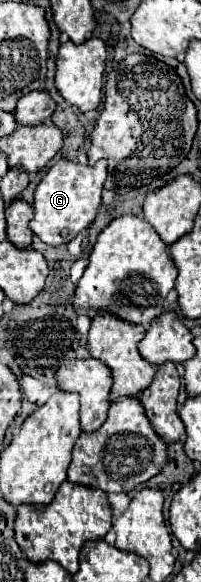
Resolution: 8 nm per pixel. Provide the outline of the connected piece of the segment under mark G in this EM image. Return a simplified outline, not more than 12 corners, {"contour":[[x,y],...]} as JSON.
{"contour":[[60,159],[34,191],[32,233],[58,247],[88,229],[106,161]]}

